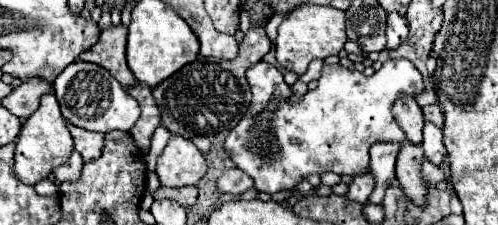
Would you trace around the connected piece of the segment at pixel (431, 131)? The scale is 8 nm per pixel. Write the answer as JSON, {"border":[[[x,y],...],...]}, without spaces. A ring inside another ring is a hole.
{"border":[[[432,122],[424,124],[424,142],[422,142],[424,154],[430,162],[434,162],[436,166],[440,166],[446,158],[446,148],[442,144],[442,128],[434,126]]]}

